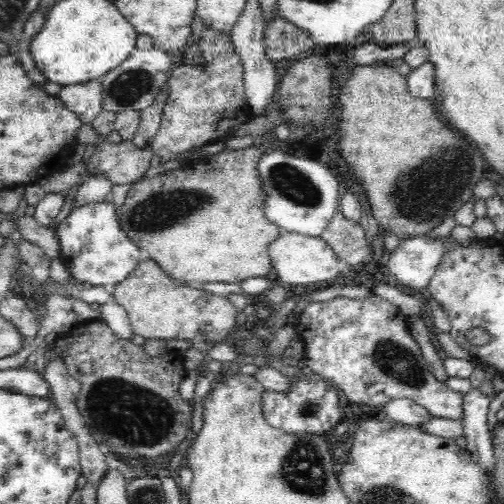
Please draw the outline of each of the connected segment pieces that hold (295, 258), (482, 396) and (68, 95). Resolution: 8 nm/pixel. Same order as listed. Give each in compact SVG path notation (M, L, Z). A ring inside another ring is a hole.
M282 232L267 246L274 269L274 278L292 286L314 286L344 274L342 261L334 249L321 237L302 236L301 233Z
M470 389L464 395L464 403L465 418L462 427L467 440L467 451L490 477L494 464L492 433L487 428L491 397L480 389Z
M94 79L88 83L70 83L61 86L57 94L68 110L74 111L82 124L92 122L102 110L102 79Z

